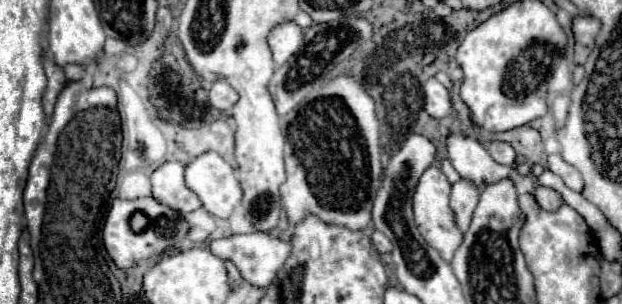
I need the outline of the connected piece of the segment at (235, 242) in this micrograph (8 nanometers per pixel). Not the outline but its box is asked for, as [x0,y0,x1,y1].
[209,232,291,288]

